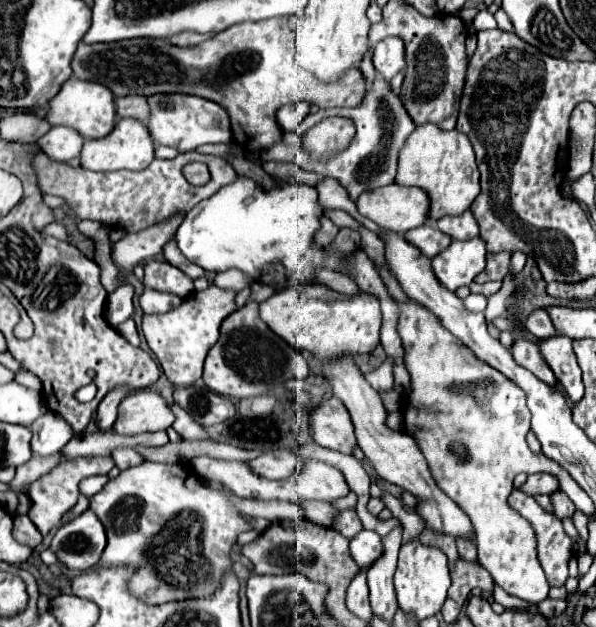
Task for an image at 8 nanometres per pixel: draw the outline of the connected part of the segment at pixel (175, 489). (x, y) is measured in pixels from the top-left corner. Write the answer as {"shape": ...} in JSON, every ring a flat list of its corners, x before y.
{"shape":[[145,461,137,467,121,471,115,479,109,479,107,485,91,497,91,511,97,513,99,521,107,533,107,547,97,567,101,565,139,565,137,573,131,577,131,591,151,605,161,605,179,599,191,597,209,597,221,583,223,573,231,567,229,551,237,541,237,535,249,531,249,523,241,515,263,517,263,519,299,519,301,507,289,501,255,501,227,495,223,491,209,489,199,483,193,469,185,465,163,465]]}

